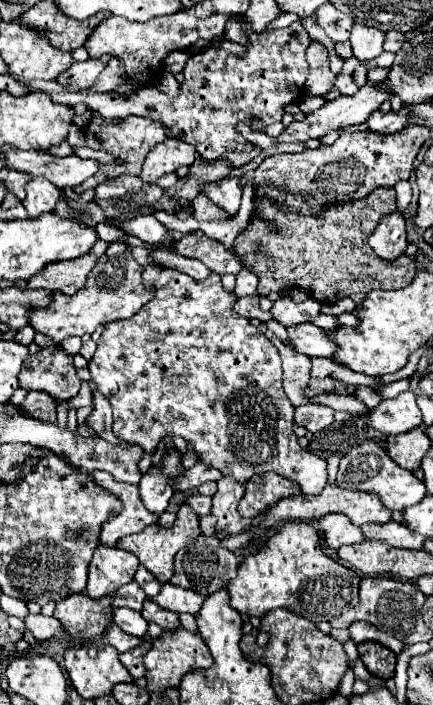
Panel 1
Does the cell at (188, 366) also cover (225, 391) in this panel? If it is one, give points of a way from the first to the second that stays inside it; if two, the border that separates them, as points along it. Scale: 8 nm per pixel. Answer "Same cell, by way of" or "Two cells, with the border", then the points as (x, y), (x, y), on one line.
Same cell, by way of (222, 398)

